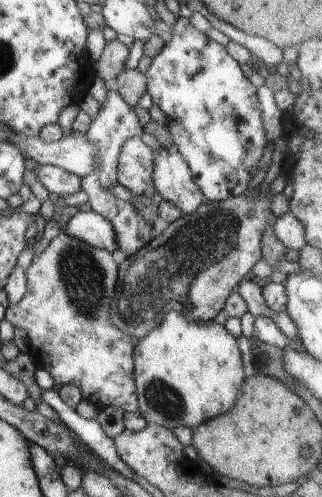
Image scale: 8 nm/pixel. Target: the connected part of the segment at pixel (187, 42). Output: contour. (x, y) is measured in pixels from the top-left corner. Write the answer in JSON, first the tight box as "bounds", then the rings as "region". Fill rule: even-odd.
{"bounds":[145,17,269,202],"region":[[[178,17],[172,34],[171,41],[157,56],[152,57],[151,67],[145,75],[147,93],[165,112],[169,143],[187,161],[195,184],[201,189],[206,201],[219,202],[230,196],[244,194],[258,171],[259,160],[263,158],[269,143],[263,127],[261,104],[257,99],[258,88],[243,75],[240,64],[227,53],[225,47],[198,31],[187,17]]]}

